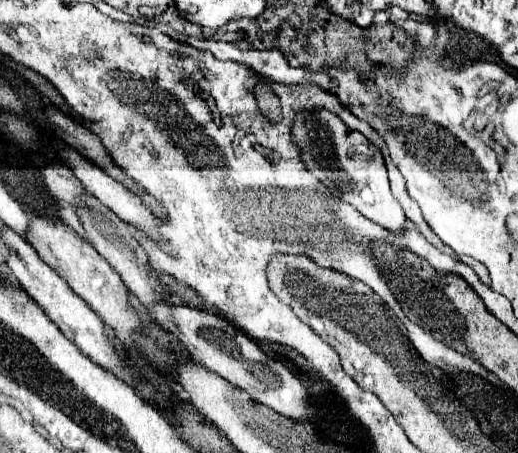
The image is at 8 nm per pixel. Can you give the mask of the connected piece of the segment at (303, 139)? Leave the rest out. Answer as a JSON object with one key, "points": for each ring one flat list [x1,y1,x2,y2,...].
{"points":[[311,111,299,113,299,117,295,119,293,141,301,147,301,157,307,163,307,169,323,185,327,185,327,189,335,197,355,205,361,215,395,235,407,229,407,217,389,191,389,179,381,151,371,145,361,133,347,129,345,123,333,113]]}

